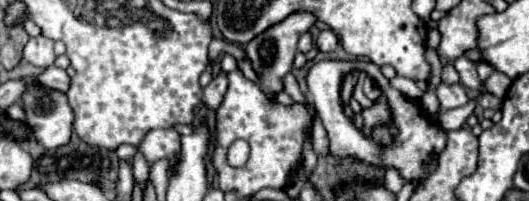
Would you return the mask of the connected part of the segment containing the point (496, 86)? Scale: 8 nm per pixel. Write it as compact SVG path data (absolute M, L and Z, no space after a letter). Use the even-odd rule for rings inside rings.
M492 72L490 76L488 76L488 80L484 82L484 86L486 86L486 90L490 92L490 94L494 94L494 96L498 96L498 98L504 98L506 96L506 92L508 92L508 88L510 88L510 78L508 76L504 76L502 72Z

